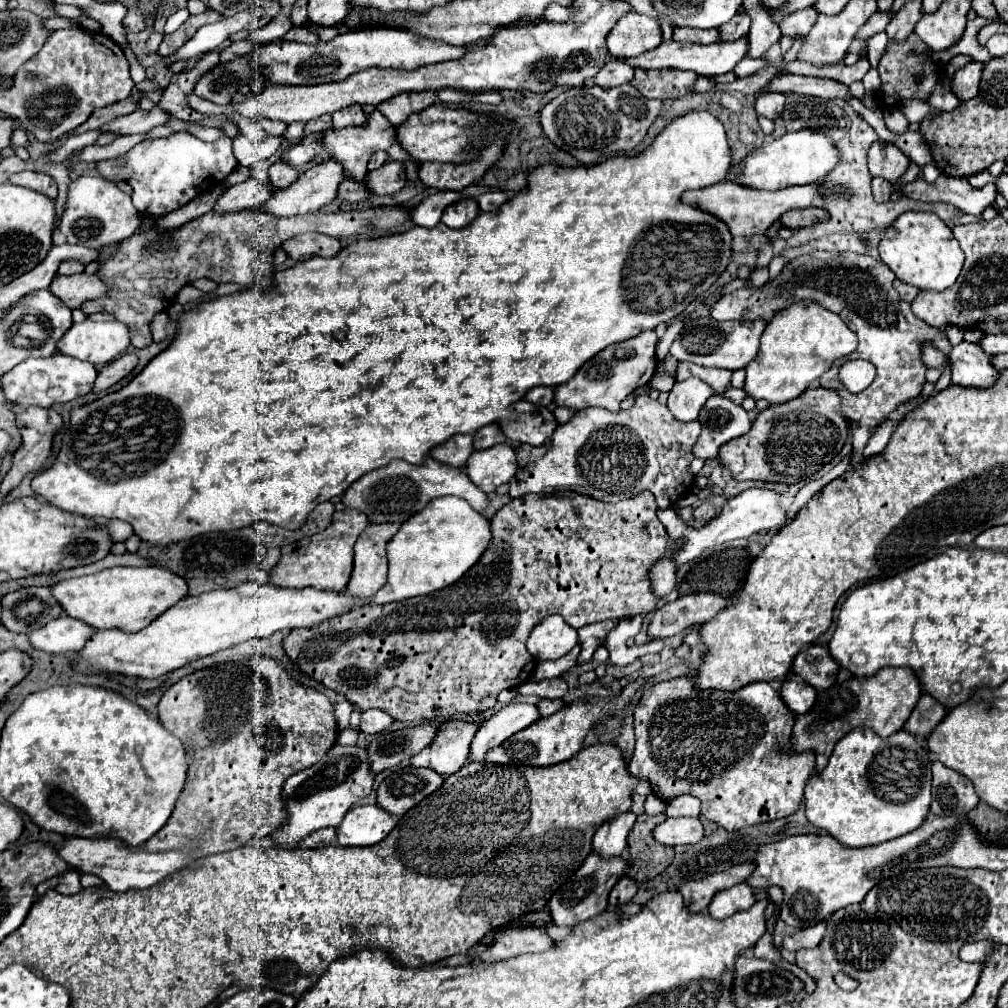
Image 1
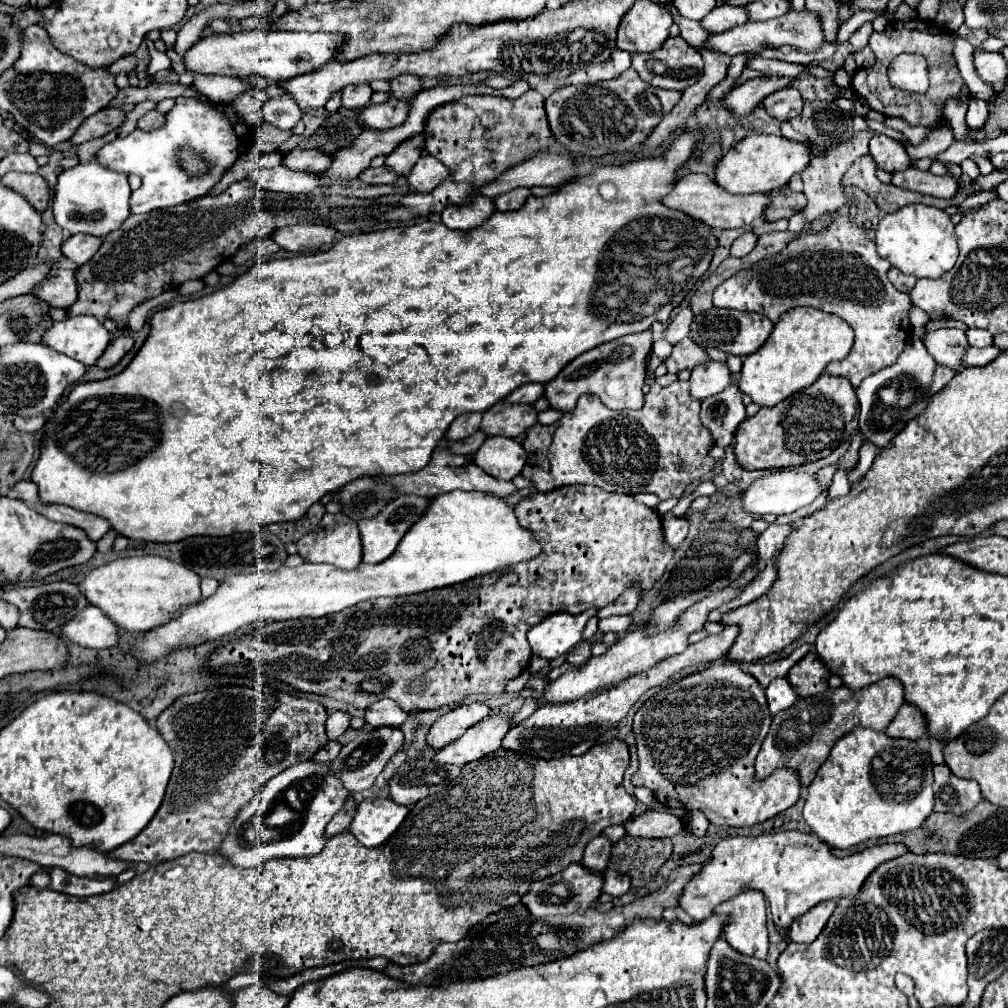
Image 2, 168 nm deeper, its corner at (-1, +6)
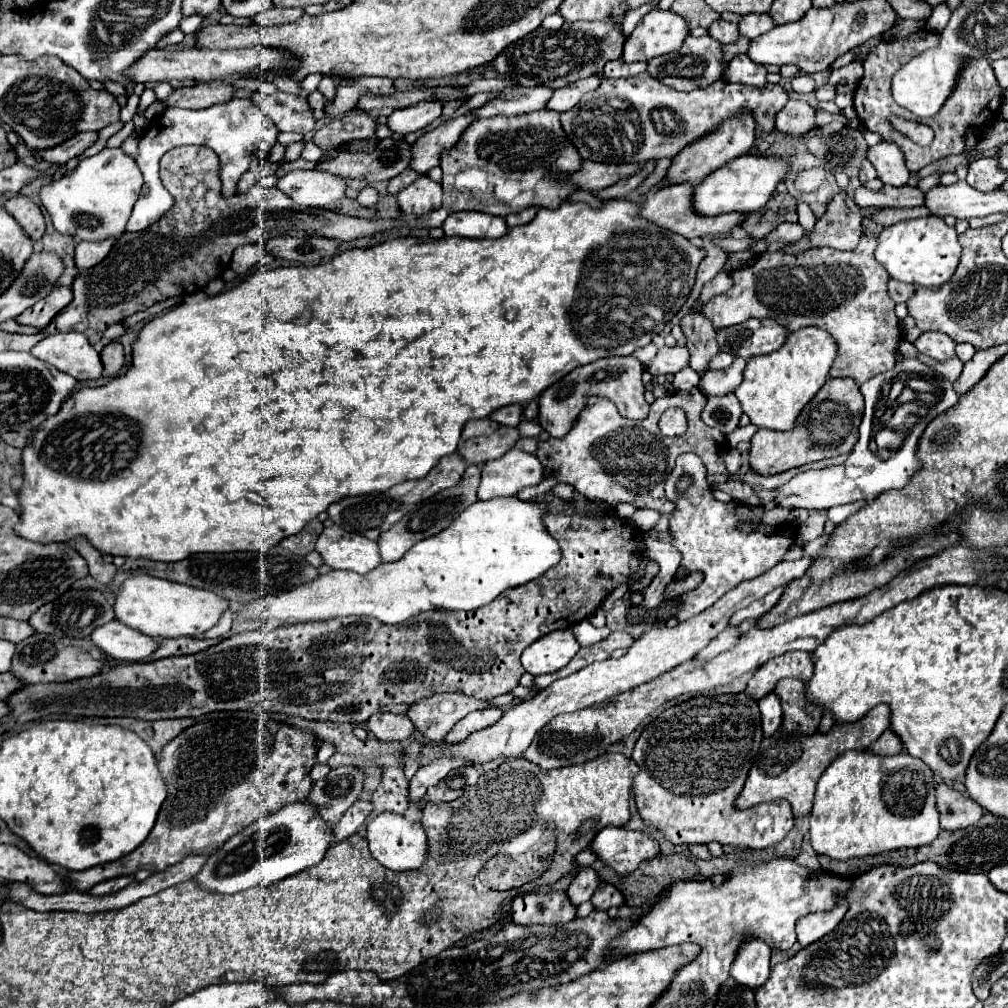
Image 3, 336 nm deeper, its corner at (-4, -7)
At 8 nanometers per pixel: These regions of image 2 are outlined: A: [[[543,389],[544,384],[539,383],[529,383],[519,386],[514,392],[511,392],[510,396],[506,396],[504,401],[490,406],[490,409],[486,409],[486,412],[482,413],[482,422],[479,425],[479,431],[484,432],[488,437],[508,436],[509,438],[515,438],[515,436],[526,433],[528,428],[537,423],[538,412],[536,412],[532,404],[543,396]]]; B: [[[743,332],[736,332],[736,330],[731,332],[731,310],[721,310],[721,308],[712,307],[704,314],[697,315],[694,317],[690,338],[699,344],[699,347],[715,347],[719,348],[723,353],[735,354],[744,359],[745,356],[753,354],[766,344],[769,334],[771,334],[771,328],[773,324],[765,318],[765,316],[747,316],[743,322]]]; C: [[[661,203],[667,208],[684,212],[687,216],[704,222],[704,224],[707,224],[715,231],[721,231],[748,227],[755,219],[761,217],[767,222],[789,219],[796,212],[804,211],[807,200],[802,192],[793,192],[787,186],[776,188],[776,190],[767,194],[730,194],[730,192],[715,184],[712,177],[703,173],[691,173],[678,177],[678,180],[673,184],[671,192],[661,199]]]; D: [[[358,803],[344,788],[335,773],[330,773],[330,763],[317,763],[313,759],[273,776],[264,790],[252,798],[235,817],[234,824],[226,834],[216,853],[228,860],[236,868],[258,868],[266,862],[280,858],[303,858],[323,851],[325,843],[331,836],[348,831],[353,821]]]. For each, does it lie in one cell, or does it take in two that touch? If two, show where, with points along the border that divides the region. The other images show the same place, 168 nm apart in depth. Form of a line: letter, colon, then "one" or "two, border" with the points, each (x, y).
A: two, border (503, 401), (517, 403), (531, 405)
B: one
C: two, border (767, 194), (769, 203), (762, 216)
D: two, border (350, 795), (326, 824), (324, 836), (327, 839)

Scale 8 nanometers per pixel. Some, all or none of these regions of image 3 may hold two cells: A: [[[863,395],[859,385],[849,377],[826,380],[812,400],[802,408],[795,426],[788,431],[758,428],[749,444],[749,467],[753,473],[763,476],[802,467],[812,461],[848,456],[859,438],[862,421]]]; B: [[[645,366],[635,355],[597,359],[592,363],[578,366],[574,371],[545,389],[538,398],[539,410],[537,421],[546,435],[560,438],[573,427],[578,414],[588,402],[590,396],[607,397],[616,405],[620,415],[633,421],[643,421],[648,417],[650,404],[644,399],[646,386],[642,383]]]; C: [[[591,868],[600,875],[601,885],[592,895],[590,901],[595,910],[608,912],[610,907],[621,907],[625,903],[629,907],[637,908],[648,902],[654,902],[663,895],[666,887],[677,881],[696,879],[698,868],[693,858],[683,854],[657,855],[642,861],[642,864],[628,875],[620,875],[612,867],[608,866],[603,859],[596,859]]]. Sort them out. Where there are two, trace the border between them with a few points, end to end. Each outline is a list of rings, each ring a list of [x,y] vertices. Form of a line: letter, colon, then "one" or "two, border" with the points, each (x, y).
A: one
B: one
C: two, border (601, 882), (613, 884), (622, 894), (625, 902)

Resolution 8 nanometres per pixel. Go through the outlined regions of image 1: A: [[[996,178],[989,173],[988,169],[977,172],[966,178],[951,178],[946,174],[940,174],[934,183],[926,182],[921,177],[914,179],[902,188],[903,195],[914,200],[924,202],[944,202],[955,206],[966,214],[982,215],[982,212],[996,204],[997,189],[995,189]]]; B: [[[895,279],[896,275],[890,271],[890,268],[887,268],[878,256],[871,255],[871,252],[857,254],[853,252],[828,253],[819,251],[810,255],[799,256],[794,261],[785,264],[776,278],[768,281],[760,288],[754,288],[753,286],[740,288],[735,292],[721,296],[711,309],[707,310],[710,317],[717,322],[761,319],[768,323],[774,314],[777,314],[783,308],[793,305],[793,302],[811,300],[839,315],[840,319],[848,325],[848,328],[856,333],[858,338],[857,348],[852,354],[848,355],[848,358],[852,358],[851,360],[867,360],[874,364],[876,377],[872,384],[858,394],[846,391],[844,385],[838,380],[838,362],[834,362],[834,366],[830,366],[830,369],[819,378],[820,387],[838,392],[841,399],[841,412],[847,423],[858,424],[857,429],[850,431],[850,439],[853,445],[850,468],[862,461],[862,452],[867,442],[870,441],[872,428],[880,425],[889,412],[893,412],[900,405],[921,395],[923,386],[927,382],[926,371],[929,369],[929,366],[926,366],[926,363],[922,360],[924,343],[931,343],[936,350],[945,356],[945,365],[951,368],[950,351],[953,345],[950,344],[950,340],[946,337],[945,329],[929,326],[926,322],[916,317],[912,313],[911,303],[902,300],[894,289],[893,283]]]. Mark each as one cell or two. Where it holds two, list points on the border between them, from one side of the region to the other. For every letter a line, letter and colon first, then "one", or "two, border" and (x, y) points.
A: two, border (967, 179), (974, 187), (982, 187), (989, 182), (994, 184)
B: one

